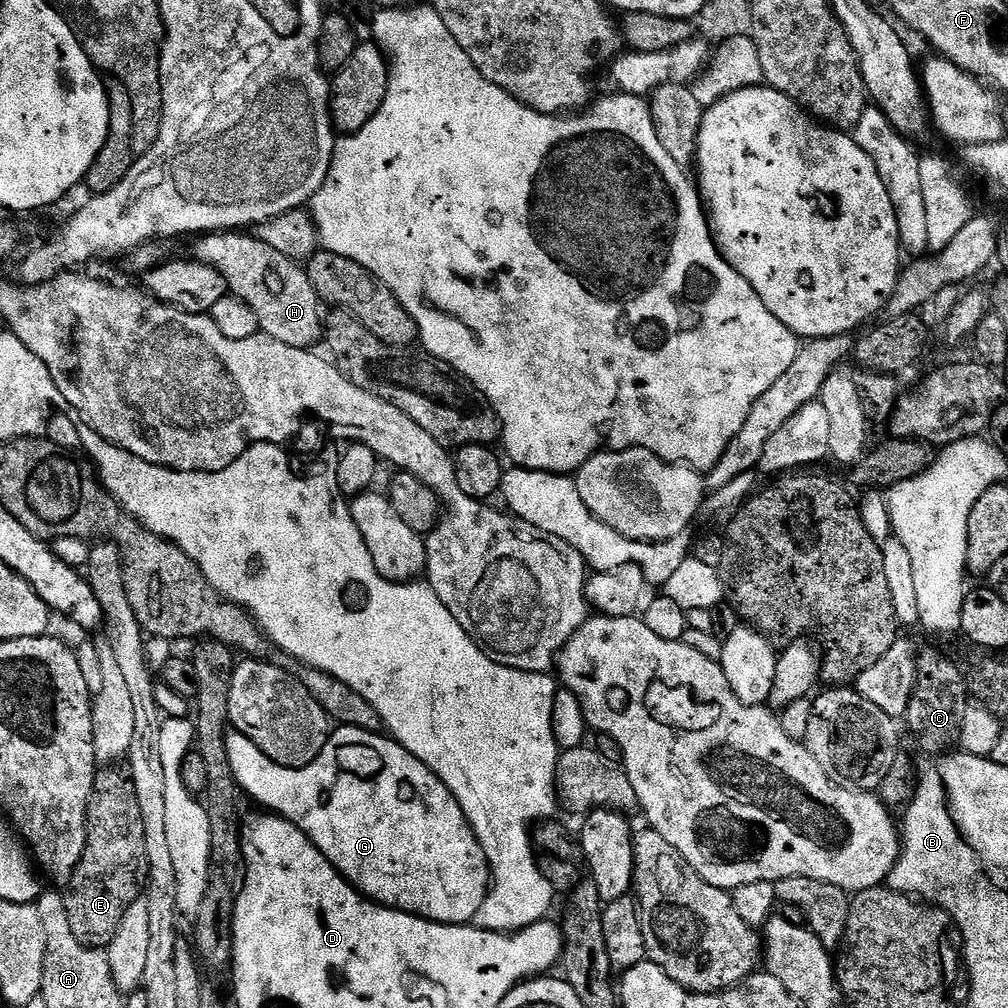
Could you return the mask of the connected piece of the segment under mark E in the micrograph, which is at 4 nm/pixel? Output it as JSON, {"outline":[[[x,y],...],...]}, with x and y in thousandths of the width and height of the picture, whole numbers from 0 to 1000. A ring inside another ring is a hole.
{"outline":[[[107,760],[96,765],[95,775],[87,797],[87,834],[83,840],[83,850],[65,878],[63,898],[69,911],[69,923],[77,935],[87,940],[106,941],[107,936],[117,927],[121,910],[129,903],[131,896],[140,892],[147,871],[145,851],[145,822],[141,819],[141,804],[137,800],[137,788],[133,788],[133,776],[126,765],[115,760]]]}

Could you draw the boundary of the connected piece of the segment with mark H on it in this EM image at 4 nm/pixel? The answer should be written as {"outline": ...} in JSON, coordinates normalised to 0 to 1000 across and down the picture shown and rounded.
{"outline":[[[238,228],[225,230],[212,230],[197,235],[194,242],[193,257],[200,259],[204,264],[212,264],[216,272],[220,272],[225,289],[234,294],[252,312],[256,312],[258,329],[268,335],[276,335],[276,339],[284,339],[284,343],[293,345],[306,345],[313,336],[319,333],[319,299],[312,284],[306,278],[305,265],[299,264],[295,259],[289,258],[284,252],[272,248],[264,240],[260,240],[253,232],[243,232]]]}

